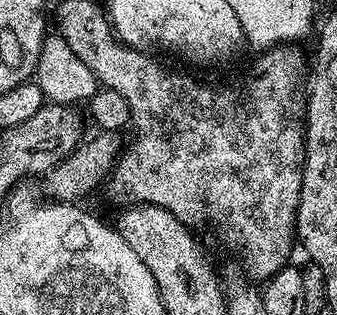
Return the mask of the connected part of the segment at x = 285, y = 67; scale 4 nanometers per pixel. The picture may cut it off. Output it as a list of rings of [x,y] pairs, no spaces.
[[[282,44],[280,46],[273,46],[270,50],[264,50],[262,53],[258,55],[259,58],[255,63],[250,63],[246,67],[246,70],[251,73],[251,142],[203,142],[203,146],[195,146],[195,142],[191,142],[191,158],[126,158],[123,153],[118,155],[117,161],[109,175],[109,183],[111,182],[111,190],[115,194],[123,194],[127,193],[132,203],[142,204],[144,206],[160,206],[161,208],[165,208],[169,212],[173,212],[173,216],[177,216],[177,220],[181,220],[185,223],[186,226],[192,228],[198,228],[198,226],[211,226],[211,230],[215,233],[215,238],[220,242],[221,245],[224,246],[225,249],[228,250],[231,254],[236,254],[239,257],[239,262],[241,265],[247,269],[247,274],[251,278],[256,278],[259,281],[259,284],[266,283],[268,278],[272,278],[275,273],[279,270],[282,270],[284,266],[288,265],[292,261],[291,258],[291,245],[296,245],[297,242],[297,231],[295,228],[295,217],[297,216],[297,212],[299,211],[299,197],[301,196],[301,180],[303,179],[303,165],[305,164],[305,156],[307,155],[307,136],[305,133],[304,126],[304,118],[305,111],[307,108],[307,94],[305,93],[305,87],[309,82],[309,58],[302,54],[301,51],[298,50],[298,45],[295,44]]]

